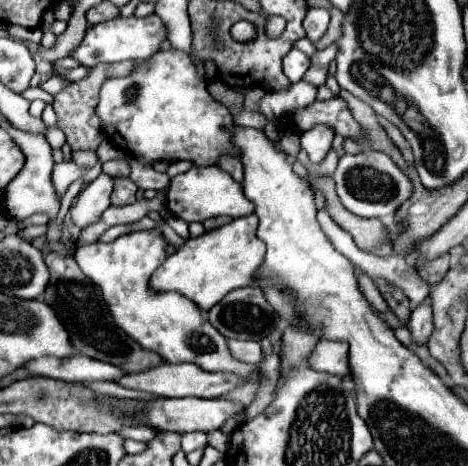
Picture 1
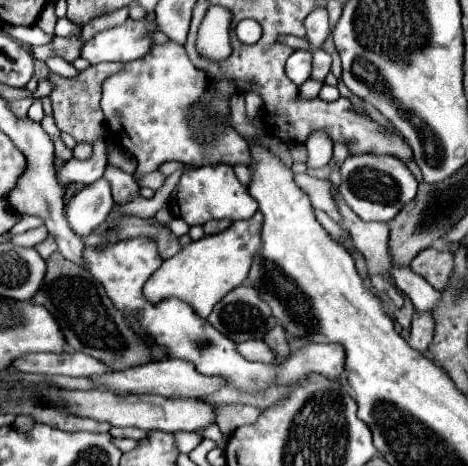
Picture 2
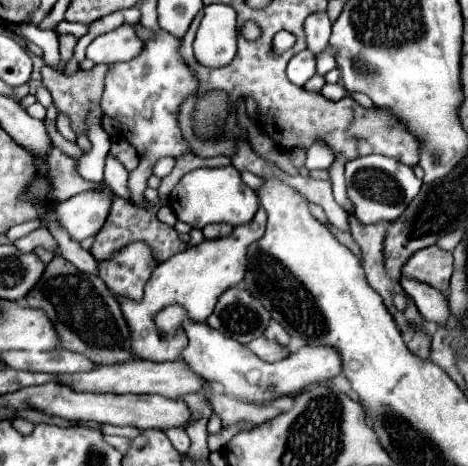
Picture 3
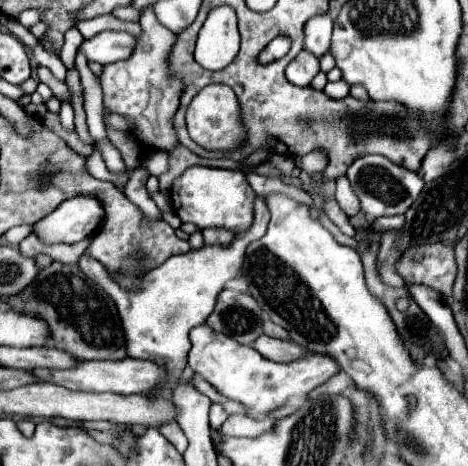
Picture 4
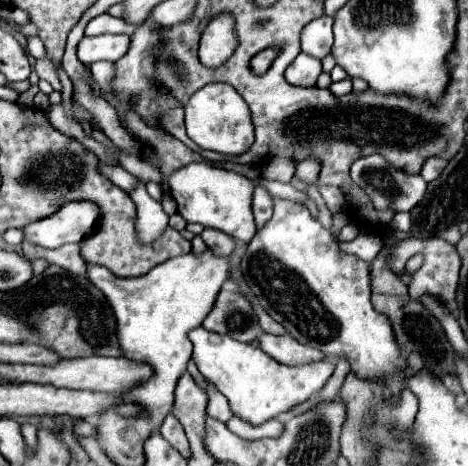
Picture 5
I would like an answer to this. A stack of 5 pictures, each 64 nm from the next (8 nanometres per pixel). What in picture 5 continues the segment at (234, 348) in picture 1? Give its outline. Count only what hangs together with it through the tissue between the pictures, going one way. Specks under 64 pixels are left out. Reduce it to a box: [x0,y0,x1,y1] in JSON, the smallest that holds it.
[258,334,326,366]

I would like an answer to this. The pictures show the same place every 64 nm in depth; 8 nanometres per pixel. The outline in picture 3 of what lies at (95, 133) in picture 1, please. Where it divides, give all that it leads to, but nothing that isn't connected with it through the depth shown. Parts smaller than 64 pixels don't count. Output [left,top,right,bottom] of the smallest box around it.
[42,64,110,136]

